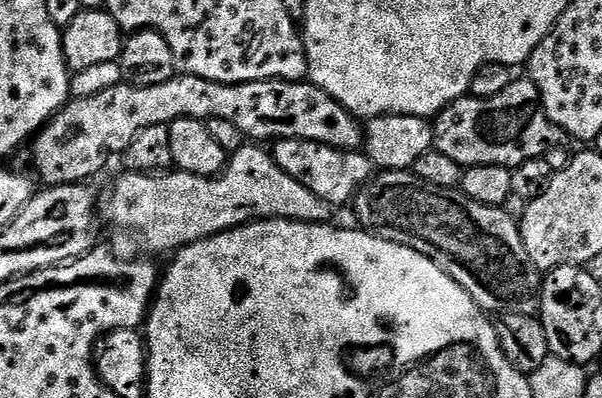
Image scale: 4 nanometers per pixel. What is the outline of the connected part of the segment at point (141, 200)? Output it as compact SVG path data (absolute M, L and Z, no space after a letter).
M258 144L241 146L235 154L229 155L226 167L215 178L192 176L191 174L183 174L181 172L122 172L122 175L115 180L114 187L110 190L110 203L107 204L106 210L110 213L112 225L119 226L122 230L131 230L132 233L138 234L139 240L148 249L155 250L158 254L164 253L165 250L177 252L184 246L191 246L194 242L211 238L214 234L219 234L225 230L234 230L237 226L246 226L250 222L263 222L266 218L279 218L280 220L288 220L289 222L321 222L326 224L331 221L330 214L332 214L332 207L330 205L324 200L320 200L308 188L304 188L304 184L300 184L300 180L292 180L292 176L288 176L288 172L284 172L284 168L280 168L280 164L276 164L273 153Z

